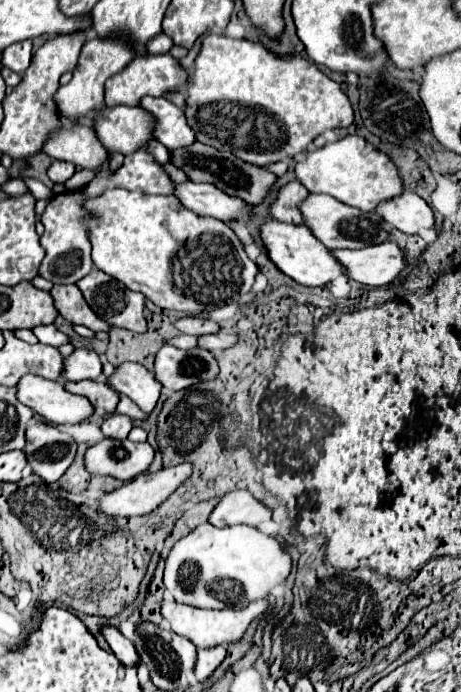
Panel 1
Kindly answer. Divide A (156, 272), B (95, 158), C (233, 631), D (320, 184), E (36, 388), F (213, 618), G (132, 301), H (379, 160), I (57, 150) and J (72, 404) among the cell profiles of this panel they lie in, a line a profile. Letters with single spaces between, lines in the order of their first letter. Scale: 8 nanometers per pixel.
A
B I
C F
D H
E J
G

